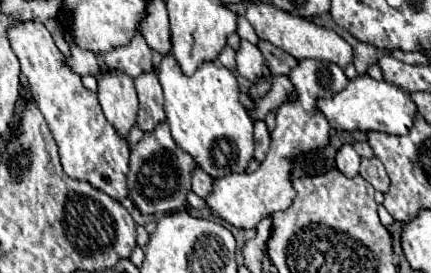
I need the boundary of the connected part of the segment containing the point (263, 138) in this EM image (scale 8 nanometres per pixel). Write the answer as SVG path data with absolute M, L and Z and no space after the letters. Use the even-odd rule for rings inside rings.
M265 120L255 122L253 136L255 136L255 158L261 162L265 158L265 154L267 154L267 150L269 150L269 140L271 140Z

